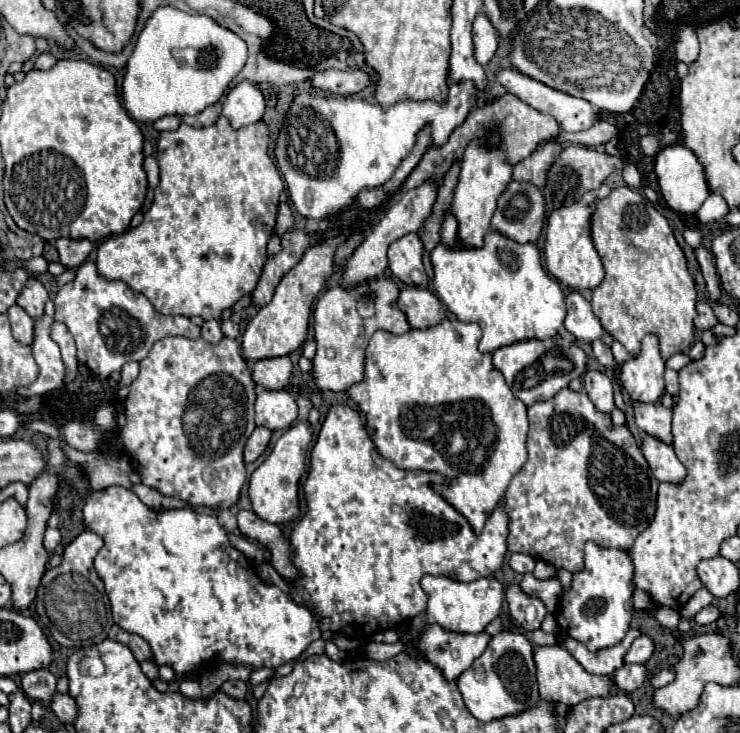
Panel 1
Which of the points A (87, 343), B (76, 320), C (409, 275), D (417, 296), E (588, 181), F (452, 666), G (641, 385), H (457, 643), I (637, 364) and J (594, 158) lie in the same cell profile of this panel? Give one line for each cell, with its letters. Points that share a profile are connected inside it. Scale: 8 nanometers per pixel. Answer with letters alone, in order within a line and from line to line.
A B
C
D
E J
F H
G I

